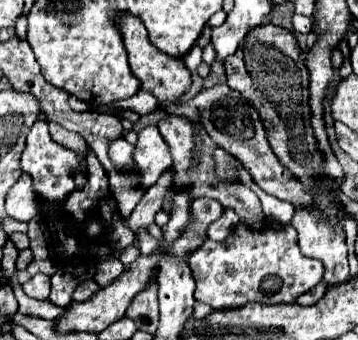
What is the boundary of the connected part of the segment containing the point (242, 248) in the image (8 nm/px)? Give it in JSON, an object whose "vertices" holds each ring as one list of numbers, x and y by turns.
{"vertices":[[239,224,229,238,223,242,215,240,205,240,191,256,189,264,193,270,193,278,197,282,195,288,195,300,209,304,213,310,233,310,241,308,249,302,261,302,261,304,285,304,285,302,295,302,297,296,305,294,313,286,317,286,323,278,323,264,319,260,311,260,299,252,295,228,291,224,287,226,277,226,277,224]]}

